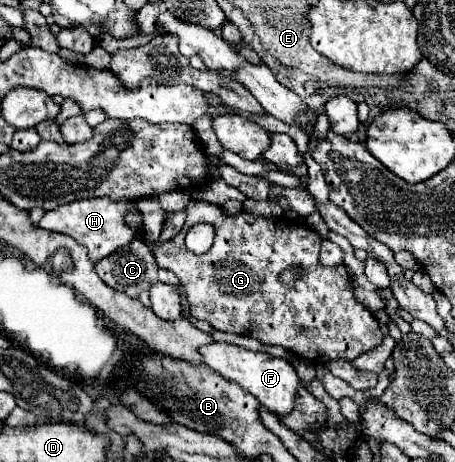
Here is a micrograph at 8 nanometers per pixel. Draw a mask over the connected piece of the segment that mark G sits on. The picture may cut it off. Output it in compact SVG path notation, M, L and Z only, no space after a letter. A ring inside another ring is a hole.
M193 200L187 204L187 222L183 230L163 246L153 244L151 250L159 268L173 270L179 282L185 286L191 304L191 314L197 320L207 320L213 328L221 332L251 336L263 344L279 344L291 350L296 357L307 358L315 366L323 366L325 362L337 358L353 360L359 354L373 350L381 344L383 334L375 316L355 300L353 284L345 266L323 266L319 262L319 244L321 236L305 224L295 224L285 218L253 216L247 212L227 216L217 204ZM201 222L215 226L215 242L209 248L209 252L193 254L185 246L185 234L193 224ZM293 266L305 268L305 276L299 278L295 286L283 286L279 282L279 274Z

